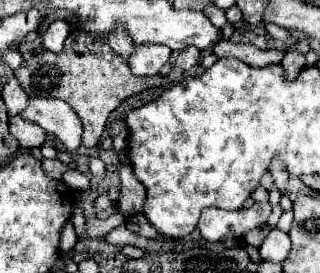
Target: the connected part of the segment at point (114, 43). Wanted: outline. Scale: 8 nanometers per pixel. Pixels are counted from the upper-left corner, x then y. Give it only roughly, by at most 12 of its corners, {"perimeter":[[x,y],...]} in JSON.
{"perimeter":[[121,25],[111,31],[109,45],[127,57],[135,49]]}

